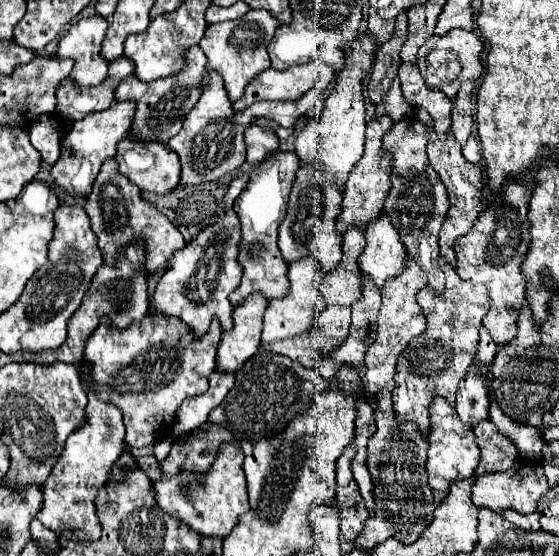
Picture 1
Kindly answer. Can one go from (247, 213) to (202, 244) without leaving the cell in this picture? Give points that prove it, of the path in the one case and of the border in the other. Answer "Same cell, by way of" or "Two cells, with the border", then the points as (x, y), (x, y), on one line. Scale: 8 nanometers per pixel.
Two cells, with the border (238, 286), (243, 274), (243, 268), (238, 262), (241, 224), (237, 214), (233, 211), (233, 205), (242, 193), (242, 190), (247, 186), (249, 176)

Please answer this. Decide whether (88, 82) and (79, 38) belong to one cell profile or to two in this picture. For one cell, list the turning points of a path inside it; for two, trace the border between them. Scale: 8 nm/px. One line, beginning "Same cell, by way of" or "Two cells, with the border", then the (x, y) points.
Same cell, by way of (87, 56)

